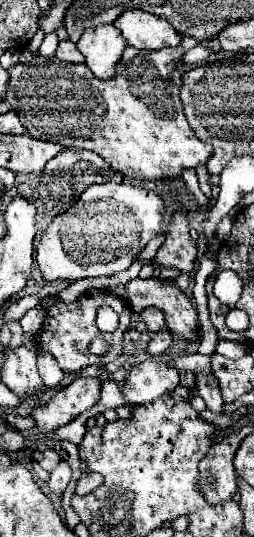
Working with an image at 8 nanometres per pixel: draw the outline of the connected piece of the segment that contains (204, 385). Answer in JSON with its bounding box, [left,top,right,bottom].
[194,373,222,411]

